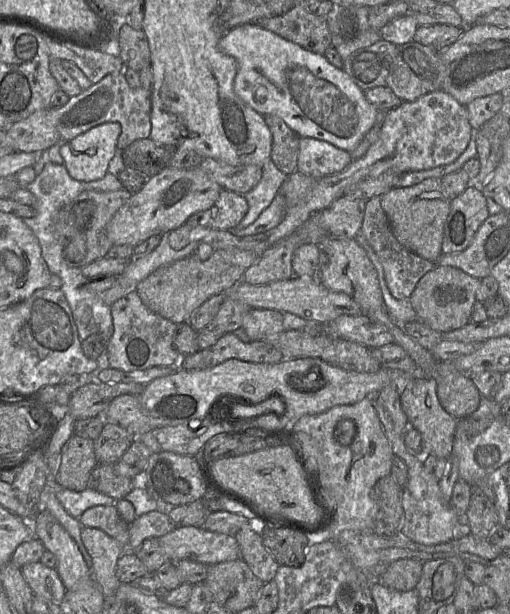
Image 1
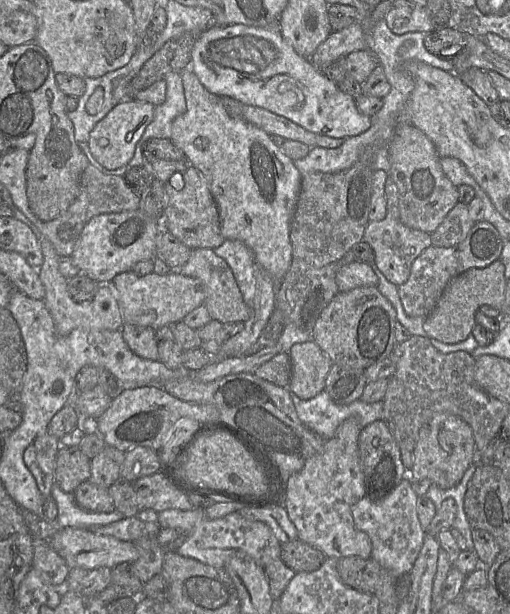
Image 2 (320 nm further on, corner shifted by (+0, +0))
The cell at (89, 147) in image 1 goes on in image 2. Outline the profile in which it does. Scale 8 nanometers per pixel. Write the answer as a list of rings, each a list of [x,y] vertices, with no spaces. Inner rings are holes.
[[[125,99],[118,103],[90,132],[88,147],[101,166],[115,170],[128,164],[146,127],[154,117],[155,106],[148,102]]]

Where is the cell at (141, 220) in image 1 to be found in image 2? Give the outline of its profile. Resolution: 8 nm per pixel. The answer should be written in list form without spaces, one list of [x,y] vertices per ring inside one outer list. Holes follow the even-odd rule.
[[[140,209],[100,214],[84,226],[71,258],[82,274],[96,282],[111,281],[137,262],[156,257],[157,235],[161,230],[161,224]]]

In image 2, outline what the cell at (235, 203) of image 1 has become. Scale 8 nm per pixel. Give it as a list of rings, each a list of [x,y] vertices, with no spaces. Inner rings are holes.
[[[189,165],[184,172],[171,177],[171,183],[165,184],[167,206],[163,214],[161,231],[168,231],[190,249],[220,247],[225,238],[220,230],[220,218],[217,205],[210,192],[204,175]]]

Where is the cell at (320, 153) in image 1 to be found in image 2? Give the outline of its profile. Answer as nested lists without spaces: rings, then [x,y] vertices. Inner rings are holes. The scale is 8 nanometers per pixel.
[[[221,97],[221,99],[225,109],[232,117],[243,119],[268,135],[278,135],[296,140],[310,148],[316,147],[317,134],[304,129],[289,119],[264,108],[244,104],[230,97]]]

